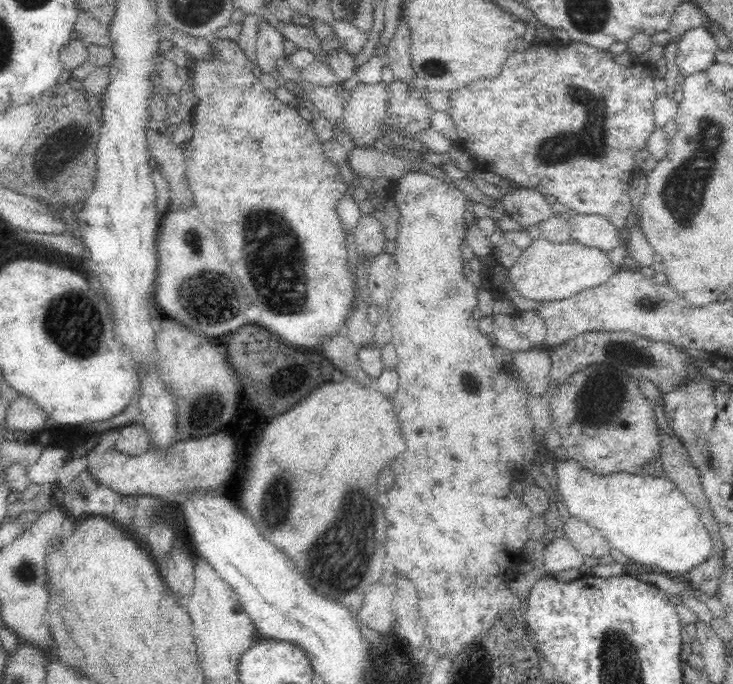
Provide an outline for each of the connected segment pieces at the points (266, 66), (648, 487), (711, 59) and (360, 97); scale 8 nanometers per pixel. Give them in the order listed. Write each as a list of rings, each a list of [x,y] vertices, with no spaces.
[[[257,17],[258,34],[256,41],[256,61],[262,73],[270,73],[277,65],[277,60],[286,56],[284,53],[284,35],[272,26],[266,18]]]
[[[572,459],[554,464],[556,464],[554,471],[558,478],[557,489],[571,516],[578,517],[597,528],[603,538],[610,542],[610,546],[614,550],[622,552],[624,556],[628,556],[629,560],[646,564],[646,566],[656,566],[664,572],[684,574],[684,572],[700,566],[714,551],[712,538],[698,517],[698,511],[694,505],[690,504],[684,493],[666,476],[652,477],[649,474],[627,472],[615,472],[610,476],[596,476]]]
[[[706,27],[688,29],[678,40],[676,64],[680,73],[688,77],[705,72],[715,62],[717,44]]]
[[[358,82],[346,100],[343,125],[356,147],[371,148],[380,136],[381,124],[386,121],[389,92],[386,84]]]

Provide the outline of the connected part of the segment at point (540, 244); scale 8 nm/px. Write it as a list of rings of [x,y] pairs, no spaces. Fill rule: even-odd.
[[[540,236],[531,241],[508,270],[508,280],[520,297],[538,302],[552,302],[571,298],[584,290],[606,284],[620,269],[614,266],[603,250],[586,247],[573,240],[560,244],[551,243]]]

